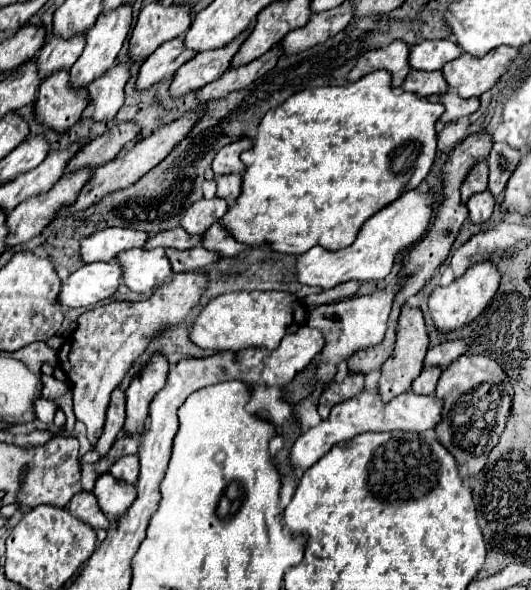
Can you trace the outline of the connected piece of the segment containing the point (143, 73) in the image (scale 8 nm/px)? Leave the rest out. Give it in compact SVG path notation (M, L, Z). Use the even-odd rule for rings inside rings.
M181 37L165 41L143 61L135 83L137 91L145 91L155 83L161 83L163 79L175 75L175 71L193 57L193 53L185 53L185 49L181 49L181 41Z

